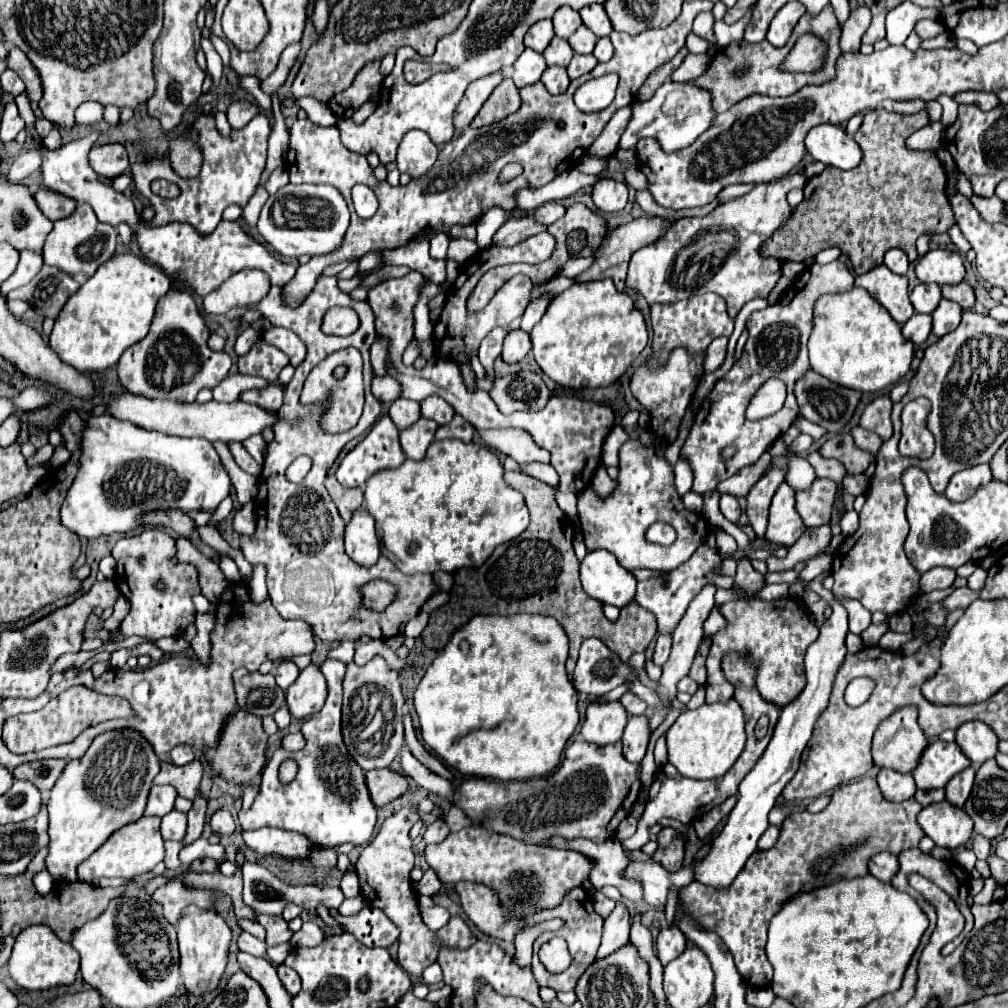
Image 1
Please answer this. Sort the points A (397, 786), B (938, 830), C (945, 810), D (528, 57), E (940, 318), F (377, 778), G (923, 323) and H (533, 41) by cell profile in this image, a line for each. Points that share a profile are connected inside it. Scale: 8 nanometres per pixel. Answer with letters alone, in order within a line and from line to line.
A F
B C
D
E
G
H

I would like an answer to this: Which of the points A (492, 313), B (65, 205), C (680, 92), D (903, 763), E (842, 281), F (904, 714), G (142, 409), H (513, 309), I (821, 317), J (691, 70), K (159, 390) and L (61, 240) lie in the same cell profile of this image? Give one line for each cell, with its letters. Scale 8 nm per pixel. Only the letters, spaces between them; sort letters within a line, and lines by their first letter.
A H
B
C
D F
E
G
I
J
K
L

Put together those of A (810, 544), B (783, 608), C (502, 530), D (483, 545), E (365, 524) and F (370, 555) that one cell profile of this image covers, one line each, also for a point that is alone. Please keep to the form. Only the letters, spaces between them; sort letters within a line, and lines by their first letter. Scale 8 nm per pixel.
A
B
C D
E F

